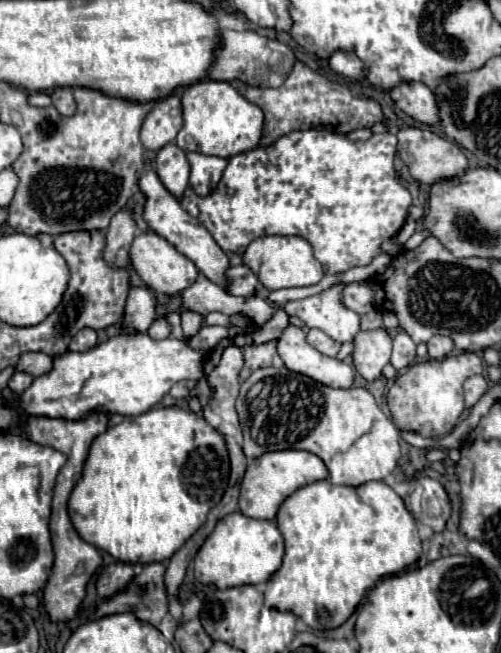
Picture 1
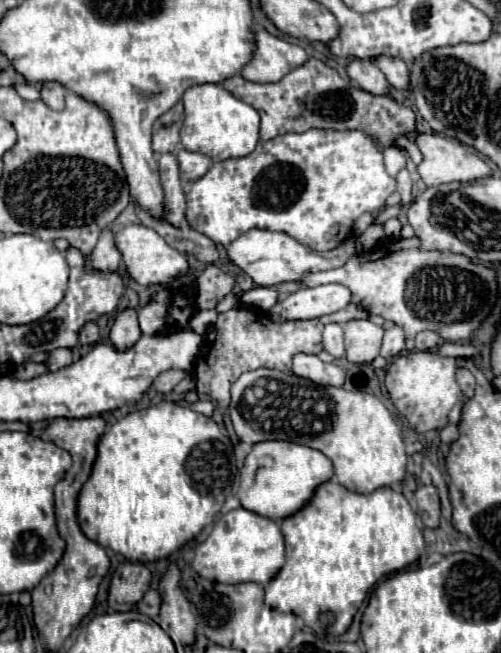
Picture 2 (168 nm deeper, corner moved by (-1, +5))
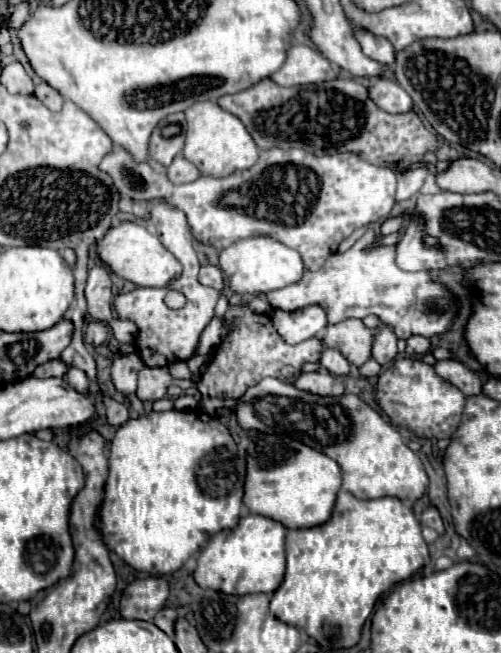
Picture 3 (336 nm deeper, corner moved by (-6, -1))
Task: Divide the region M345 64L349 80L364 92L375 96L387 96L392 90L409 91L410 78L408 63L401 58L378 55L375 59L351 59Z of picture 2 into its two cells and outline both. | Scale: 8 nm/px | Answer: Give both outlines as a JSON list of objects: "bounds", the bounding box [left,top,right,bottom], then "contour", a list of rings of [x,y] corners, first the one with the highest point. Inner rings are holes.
[{"bounds":[374,55,410,91],"contour":[[[388,55],[375,56],[374,62],[377,63],[379,70],[385,74],[392,86],[392,90],[403,90],[409,91],[410,89],[410,78],[409,78],[409,67],[408,63],[405,63],[401,58]]]},{"bounds":[345,59,392,96],"contour":[[[351,59],[349,62],[351,64],[345,64],[349,80],[356,87],[359,87],[360,90],[375,96],[392,94],[392,86],[388,78],[379,70],[374,59]]]}]

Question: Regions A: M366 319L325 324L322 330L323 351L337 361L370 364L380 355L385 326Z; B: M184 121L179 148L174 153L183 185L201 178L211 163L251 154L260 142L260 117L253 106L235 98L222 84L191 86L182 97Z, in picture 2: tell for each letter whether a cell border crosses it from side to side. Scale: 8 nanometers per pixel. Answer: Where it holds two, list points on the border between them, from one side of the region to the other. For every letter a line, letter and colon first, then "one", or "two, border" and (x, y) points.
A: two, border (342, 323), (345, 349), (344, 358)
B: two, border (179, 147), (204, 153), (212, 162)

